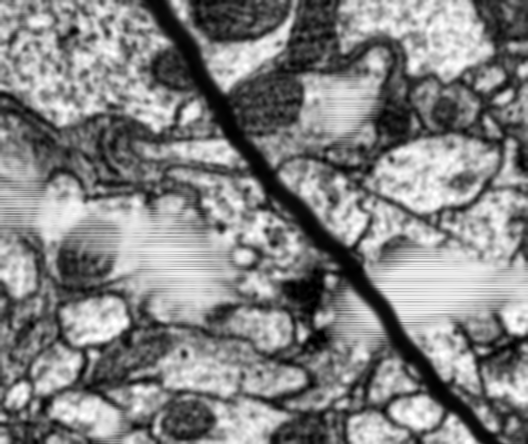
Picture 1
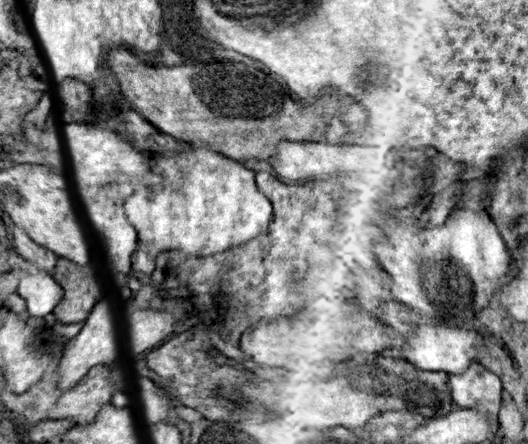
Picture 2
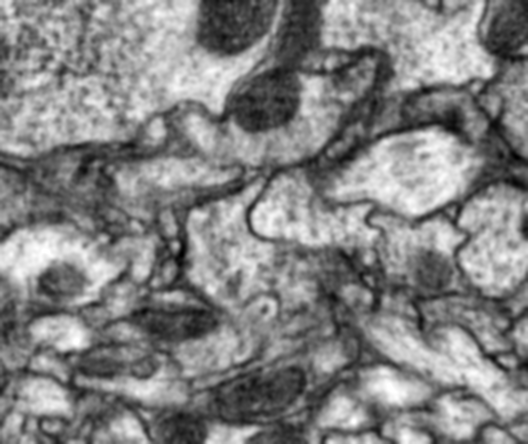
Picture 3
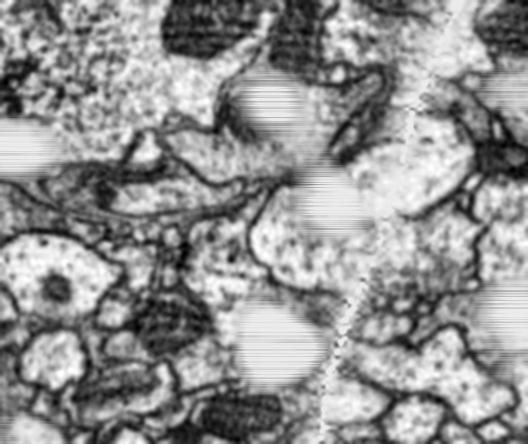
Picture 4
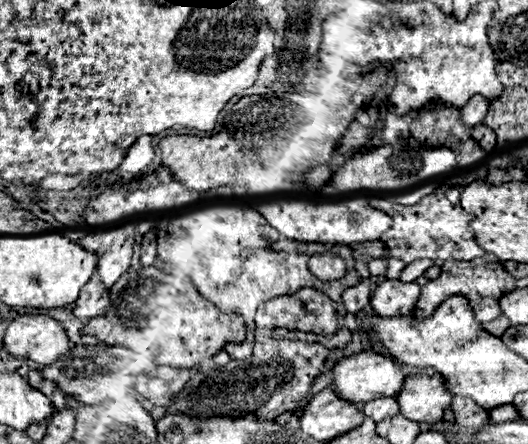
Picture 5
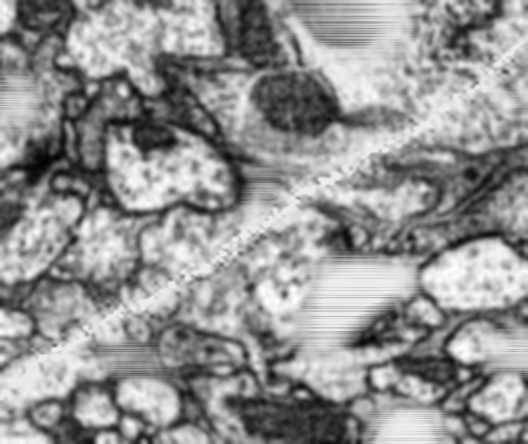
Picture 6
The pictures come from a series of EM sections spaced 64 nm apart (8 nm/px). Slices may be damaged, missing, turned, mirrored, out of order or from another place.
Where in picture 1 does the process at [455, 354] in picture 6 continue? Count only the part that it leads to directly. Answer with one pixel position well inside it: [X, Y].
[90, 322]

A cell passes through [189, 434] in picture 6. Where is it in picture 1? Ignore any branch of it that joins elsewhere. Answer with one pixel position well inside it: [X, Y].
[391, 380]

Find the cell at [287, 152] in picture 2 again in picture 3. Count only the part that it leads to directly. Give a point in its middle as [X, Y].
[170, 173]

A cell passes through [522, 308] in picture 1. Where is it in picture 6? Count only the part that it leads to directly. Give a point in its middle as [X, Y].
[8, 323]

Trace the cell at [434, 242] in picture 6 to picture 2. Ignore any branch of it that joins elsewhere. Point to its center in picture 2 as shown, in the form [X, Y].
[521, 187]

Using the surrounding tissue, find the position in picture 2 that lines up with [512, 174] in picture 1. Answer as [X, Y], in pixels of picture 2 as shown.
[12, 151]

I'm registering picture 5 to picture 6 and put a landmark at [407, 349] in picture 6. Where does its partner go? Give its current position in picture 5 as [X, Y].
[105, 343]

